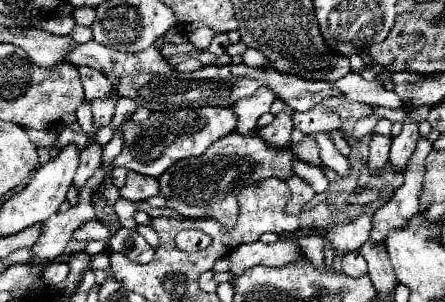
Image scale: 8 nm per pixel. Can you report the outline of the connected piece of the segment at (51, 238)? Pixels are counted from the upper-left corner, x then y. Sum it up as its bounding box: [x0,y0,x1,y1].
[31,167,107,263]

